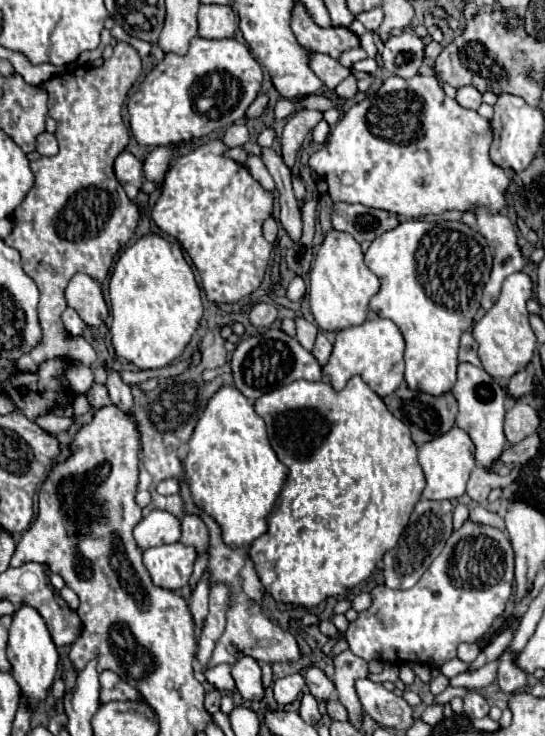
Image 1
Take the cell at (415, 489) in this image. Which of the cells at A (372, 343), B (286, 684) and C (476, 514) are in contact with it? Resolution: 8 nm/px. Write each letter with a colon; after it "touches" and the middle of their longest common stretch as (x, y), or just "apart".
A: touches (349, 380)
B: apart
C: apart

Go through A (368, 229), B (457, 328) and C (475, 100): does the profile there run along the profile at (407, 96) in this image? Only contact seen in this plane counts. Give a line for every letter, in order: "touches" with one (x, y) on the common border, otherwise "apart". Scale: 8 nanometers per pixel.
A: touches (370, 207)
B: touches (414, 218)
C: touches (463, 106)

